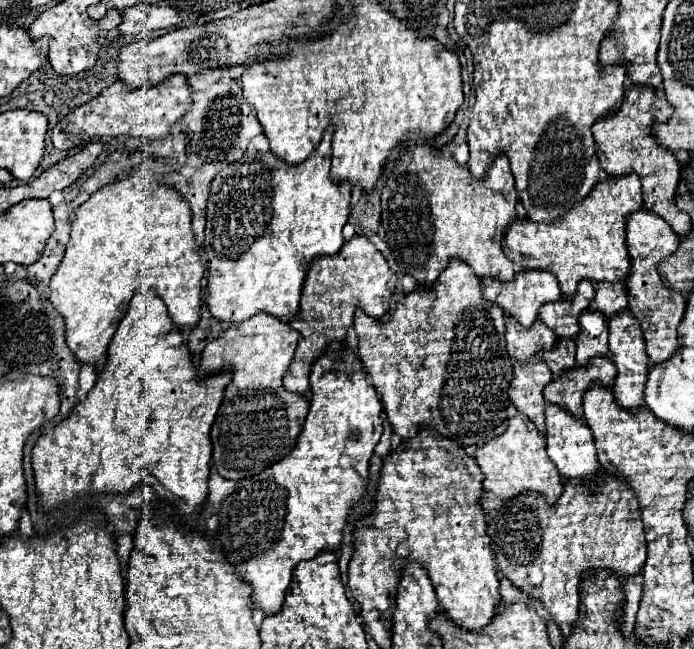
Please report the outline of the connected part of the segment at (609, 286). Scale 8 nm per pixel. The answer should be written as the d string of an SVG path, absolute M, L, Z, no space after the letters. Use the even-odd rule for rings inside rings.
M596 283L594 289L594 299L590 301L590 311L600 311L606 317L626 309L628 305L628 293L626 293L626 283Z

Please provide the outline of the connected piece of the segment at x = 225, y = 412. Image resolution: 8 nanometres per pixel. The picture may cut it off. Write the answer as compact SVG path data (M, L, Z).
M256 313L254 317L250 317L242 323L228 325L226 331L222 331L216 339L212 339L204 347L200 367L198 367L200 375L220 373L220 371L224 371L224 367L232 367L232 371L234 371L232 381L228 383L228 387L224 391L222 405L218 409L216 421L210 431L212 445L214 445L212 465L224 479L238 481L244 477L252 477L252 475L264 471L266 467L274 465L276 461L280 461L294 449L296 439L302 431L304 417L308 413L308 397L300 395L300 393L288 393L282 385L282 375L286 373L286 369L294 357L298 335L300 333L296 329L290 329L290 321L278 319L270 313Z

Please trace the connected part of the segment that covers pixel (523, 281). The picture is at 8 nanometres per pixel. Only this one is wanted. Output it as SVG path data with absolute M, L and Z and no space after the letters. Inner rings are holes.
M520 269L516 273L516 277L506 283L496 281L492 277L484 277L482 279L482 295L484 295L484 299L498 303L506 315L516 317L516 321L520 321L520 325L524 325L524 327L530 327L534 323L534 319L538 319L538 309L544 303L558 301L562 297L556 277L546 269Z

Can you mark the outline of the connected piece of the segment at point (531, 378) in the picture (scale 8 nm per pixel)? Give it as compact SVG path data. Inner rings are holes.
M532 357L526 363L514 365L514 375L508 389L508 395L516 409L524 413L538 427L540 433L546 431L544 427L546 401L542 397L542 391L550 383L550 379L552 373L548 365L540 357Z

